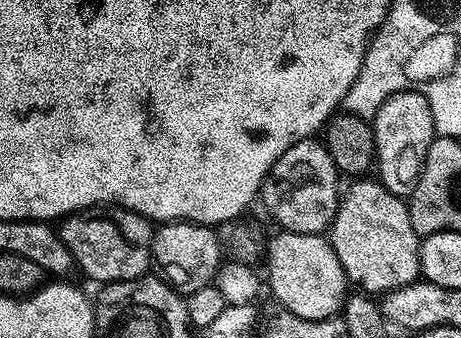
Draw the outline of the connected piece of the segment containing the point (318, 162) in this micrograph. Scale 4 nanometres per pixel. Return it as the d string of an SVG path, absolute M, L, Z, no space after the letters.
M310 137L291 145L291 149L271 165L263 188L265 207L273 214L278 228L308 235L328 232L339 202L338 196L333 196L333 175L334 163L324 142Z

